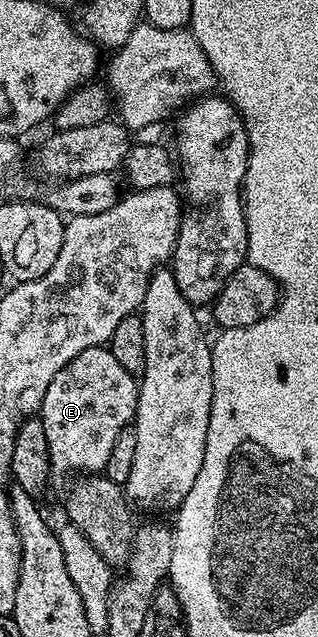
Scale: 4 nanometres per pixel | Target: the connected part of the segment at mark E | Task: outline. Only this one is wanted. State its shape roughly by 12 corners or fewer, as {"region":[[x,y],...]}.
{"region":[[110,347],[57,370],[41,409],[52,473],[102,473],[139,380]]}

